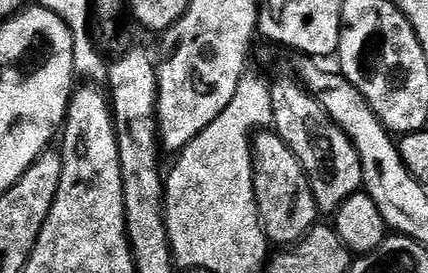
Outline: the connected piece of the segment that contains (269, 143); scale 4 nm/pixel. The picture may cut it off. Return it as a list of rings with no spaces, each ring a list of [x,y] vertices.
[[[259,131],[252,138],[254,151],[254,190],[258,204],[258,217],[262,220],[262,229],[267,242],[278,244],[278,247],[297,245],[315,225],[319,224],[320,214],[308,175],[292,155],[288,143],[280,139],[273,131]]]

